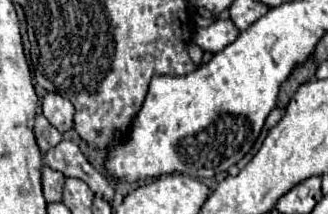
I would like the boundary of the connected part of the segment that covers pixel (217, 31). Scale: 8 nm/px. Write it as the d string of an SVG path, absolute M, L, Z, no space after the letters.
M218 19L208 27L198 27L194 33L194 43L202 47L202 51L214 55L224 47L228 47L238 37L238 33L240 31L230 19Z

